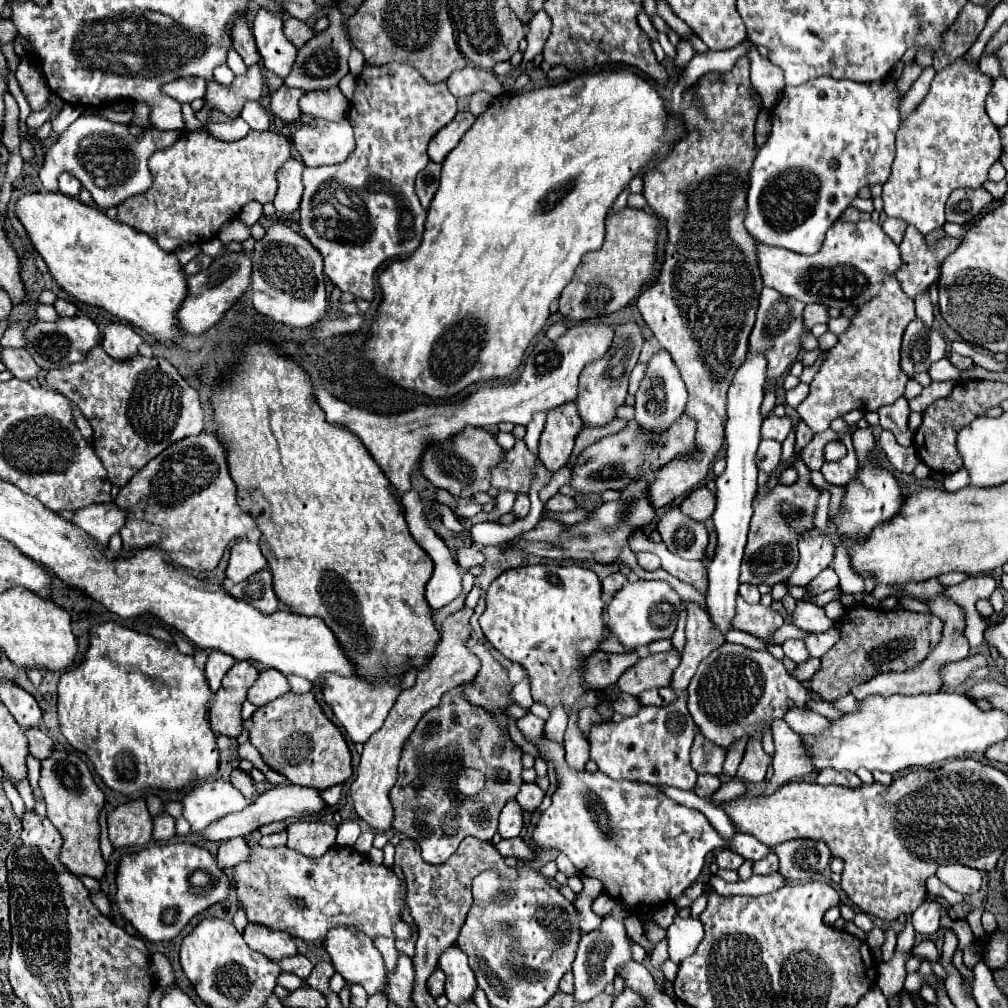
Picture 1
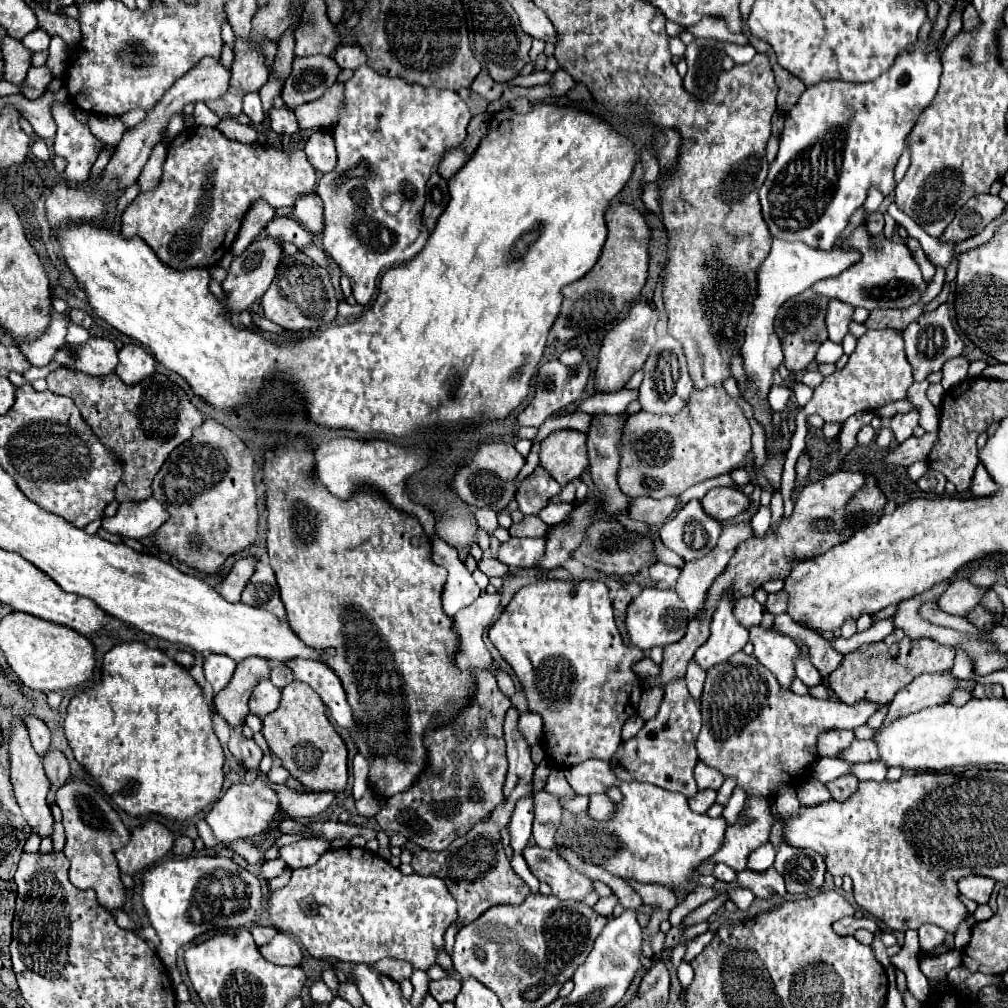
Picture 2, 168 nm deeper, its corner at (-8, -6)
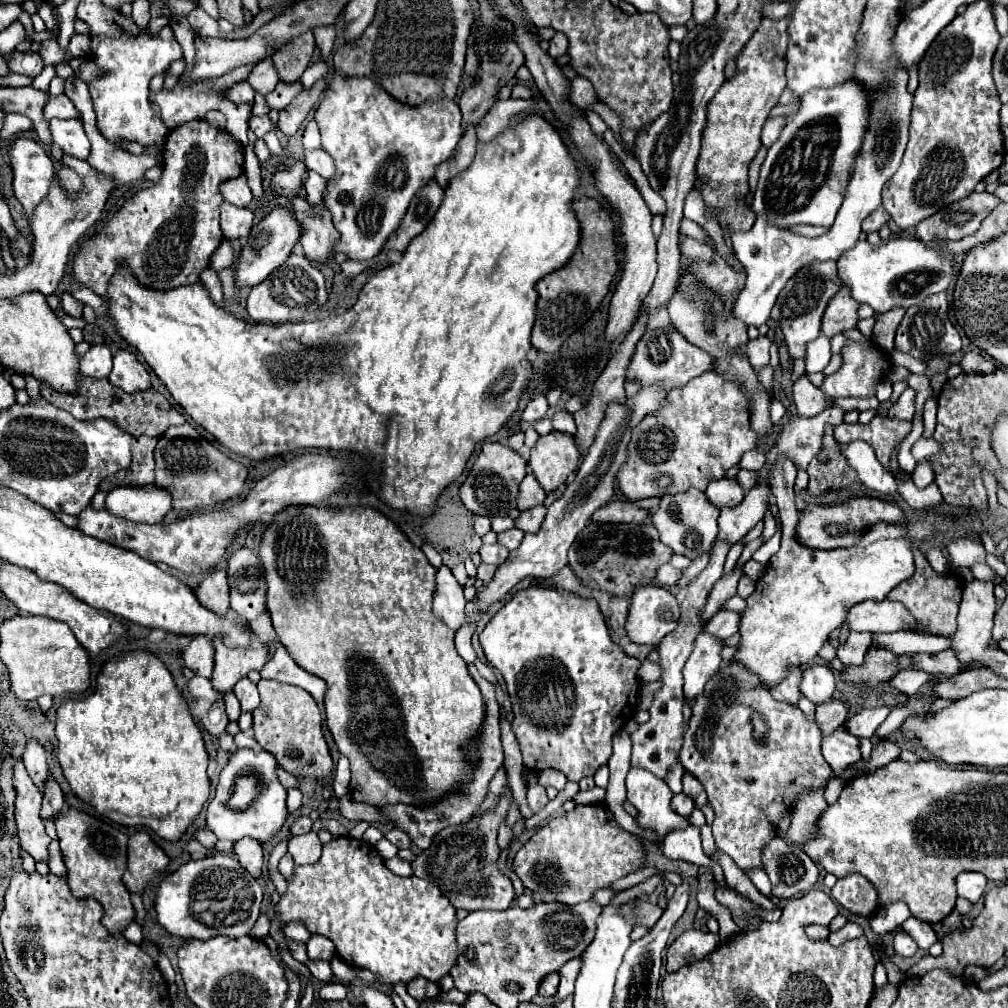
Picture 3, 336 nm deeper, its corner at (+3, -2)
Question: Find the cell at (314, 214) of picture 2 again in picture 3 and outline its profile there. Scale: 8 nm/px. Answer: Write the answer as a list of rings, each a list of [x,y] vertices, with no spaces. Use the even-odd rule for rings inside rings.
[[[313,205],[313,211],[303,213],[301,223],[301,247],[305,257],[311,261],[325,263],[333,255],[333,239],[337,239],[337,229],[331,223],[327,209]]]

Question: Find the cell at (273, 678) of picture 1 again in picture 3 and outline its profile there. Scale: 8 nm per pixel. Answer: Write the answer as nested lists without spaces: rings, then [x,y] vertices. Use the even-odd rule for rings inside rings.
[[[247,677],[241,679],[235,687],[235,697],[241,703],[241,711],[255,711],[261,703],[259,699],[259,689],[255,683],[251,683]]]

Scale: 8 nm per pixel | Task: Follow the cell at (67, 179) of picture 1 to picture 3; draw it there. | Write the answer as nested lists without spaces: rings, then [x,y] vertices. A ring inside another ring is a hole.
[[[51,119],[49,129],[51,129],[53,143],[61,147],[65,155],[71,155],[83,161],[89,157],[91,143],[79,119]]]

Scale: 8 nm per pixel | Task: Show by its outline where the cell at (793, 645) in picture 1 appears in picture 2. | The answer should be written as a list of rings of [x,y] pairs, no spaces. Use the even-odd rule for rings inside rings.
[[[798,657],[796,661],[796,677],[806,685],[806,687],[816,687],[822,683],[822,677],[818,673],[818,669],[812,665],[812,661],[808,657]]]

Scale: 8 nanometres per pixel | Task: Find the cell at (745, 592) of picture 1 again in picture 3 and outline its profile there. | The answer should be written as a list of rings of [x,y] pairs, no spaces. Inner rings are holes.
[[[721,609],[717,615],[713,615],[713,619],[709,619],[705,631],[713,631],[713,635],[721,635],[721,639],[727,639],[739,631],[739,625],[741,625],[741,613]]]

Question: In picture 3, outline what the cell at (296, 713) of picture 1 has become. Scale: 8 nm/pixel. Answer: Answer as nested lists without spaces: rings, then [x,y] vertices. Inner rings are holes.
[[[261,679],[257,683],[261,705],[253,711],[253,733],[257,743],[269,751],[277,763],[293,775],[327,779],[333,771],[333,759],[321,731],[321,711],[315,699],[301,687]]]

